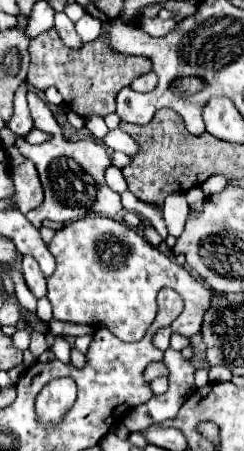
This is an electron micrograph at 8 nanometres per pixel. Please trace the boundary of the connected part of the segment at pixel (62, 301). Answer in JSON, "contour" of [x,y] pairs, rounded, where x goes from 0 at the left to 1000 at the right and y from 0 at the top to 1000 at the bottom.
{"contour":[[[389,475],[299,488],[234,510],[201,541],[201,559],[234,576],[234,599],[193,621],[193,661],[217,674],[217,705],[439,727],[504,758],[561,758],[594,745],[635,705],[643,647],[684,634],[734,647],[758,670],[758,683],[701,718],[701,732],[766,754],[816,736],[873,643],[807,625],[750,590],[725,590],[693,568],[504,492]]]}

